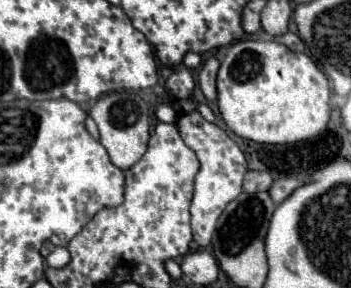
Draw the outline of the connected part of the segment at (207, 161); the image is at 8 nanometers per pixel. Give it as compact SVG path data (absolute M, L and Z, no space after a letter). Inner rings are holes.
M199 111L179 113L175 121L181 139L195 151L201 167L195 175L195 191L193 191L193 239L205 249L211 243L211 235L215 231L215 223L229 201L233 201L241 193L241 181L247 173L247 159L237 143L215 123L209 123L201 117Z

